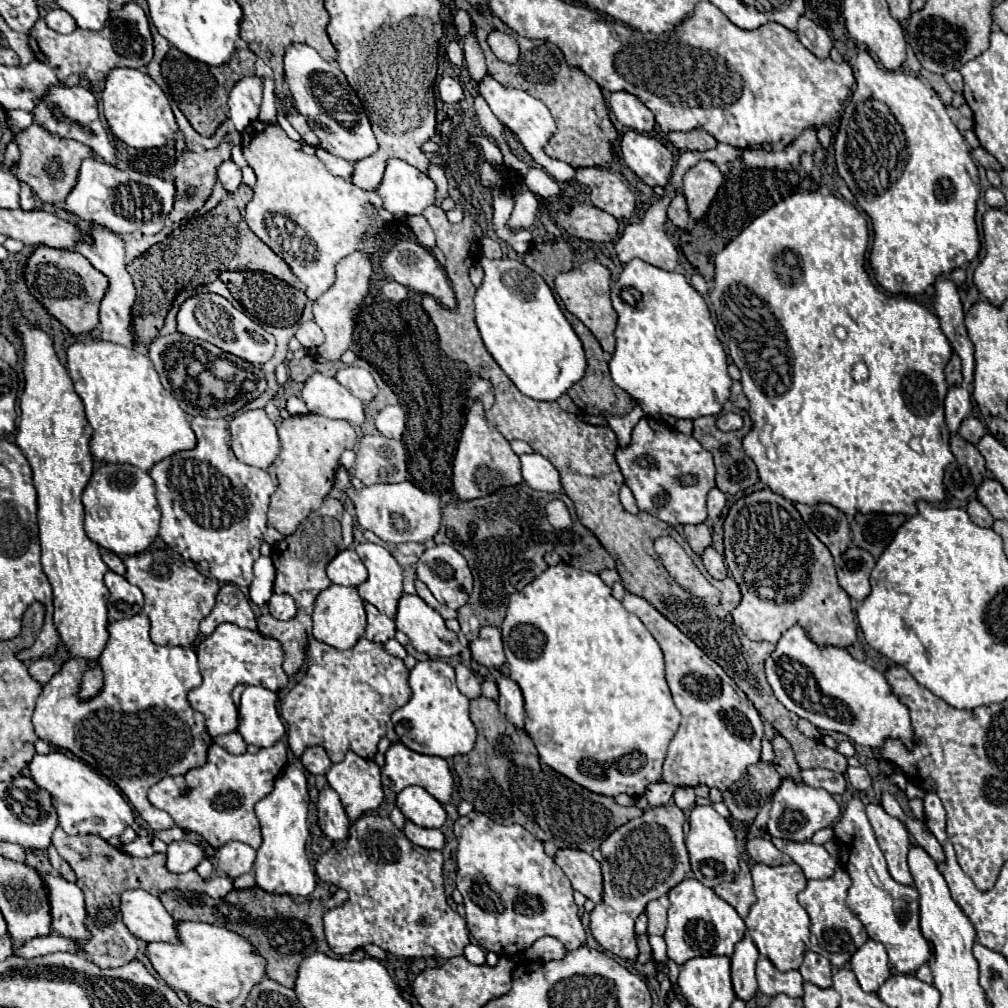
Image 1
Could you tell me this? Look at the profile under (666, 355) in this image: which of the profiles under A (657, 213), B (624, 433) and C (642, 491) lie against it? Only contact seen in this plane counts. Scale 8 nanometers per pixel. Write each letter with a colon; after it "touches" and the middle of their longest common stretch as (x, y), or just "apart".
A: touches (651, 265)
B: touches (639, 406)
C: touches (651, 416)

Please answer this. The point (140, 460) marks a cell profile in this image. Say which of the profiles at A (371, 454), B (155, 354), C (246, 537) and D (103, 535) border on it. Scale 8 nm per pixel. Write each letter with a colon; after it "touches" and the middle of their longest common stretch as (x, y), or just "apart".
A: apart
B: touches (150, 360)
C: touches (181, 450)
D: touches (125, 463)

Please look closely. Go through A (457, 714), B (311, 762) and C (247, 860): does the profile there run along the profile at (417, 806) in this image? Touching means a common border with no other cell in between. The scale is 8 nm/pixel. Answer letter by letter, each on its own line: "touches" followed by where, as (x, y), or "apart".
A: apart
B: apart
C: apart

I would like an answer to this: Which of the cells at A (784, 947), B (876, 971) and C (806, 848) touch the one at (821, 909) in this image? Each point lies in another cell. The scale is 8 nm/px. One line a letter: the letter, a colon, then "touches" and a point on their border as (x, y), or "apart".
A: touches (803, 907)
B: touches (856, 951)
C: touches (826, 877)

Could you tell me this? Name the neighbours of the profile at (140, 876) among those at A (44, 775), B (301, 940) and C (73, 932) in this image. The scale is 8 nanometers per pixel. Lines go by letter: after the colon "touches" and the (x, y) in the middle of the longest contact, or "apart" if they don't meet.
A: touches (82, 833)
B: touches (198, 892)
C: touches (87, 913)

